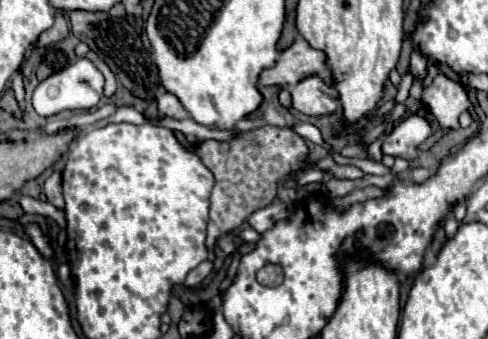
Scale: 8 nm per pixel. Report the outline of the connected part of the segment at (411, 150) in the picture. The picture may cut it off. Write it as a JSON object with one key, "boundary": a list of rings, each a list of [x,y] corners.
{"boundary":[[[411,115],[399,121],[391,135],[383,141],[383,155],[393,155],[393,157],[403,157],[407,161],[415,161],[419,157],[419,145],[431,135],[431,125],[427,123],[425,117]]]}

